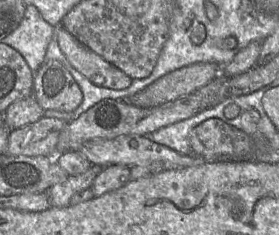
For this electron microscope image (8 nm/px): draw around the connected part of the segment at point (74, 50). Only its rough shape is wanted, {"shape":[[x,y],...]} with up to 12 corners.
{"shape":[[63,27],[58,44],[69,63],[97,86],[123,90],[130,76]]}

